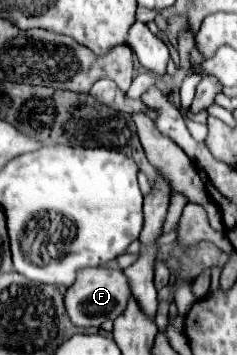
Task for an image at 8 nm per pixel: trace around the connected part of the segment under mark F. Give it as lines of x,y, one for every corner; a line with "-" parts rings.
87,267
77,271
77,279
65,293
65,309
73,325
77,327
101,327
103,321
115,319
125,311
127,299
131,295
127,277
115,267

